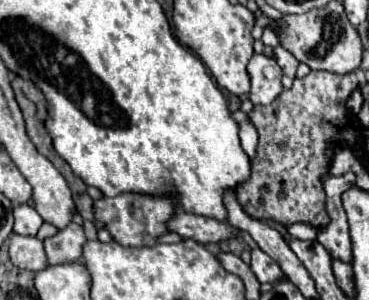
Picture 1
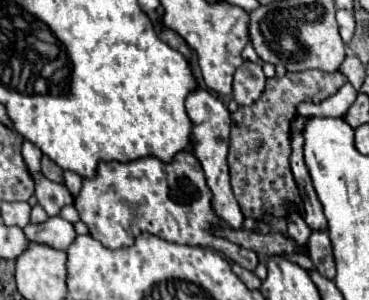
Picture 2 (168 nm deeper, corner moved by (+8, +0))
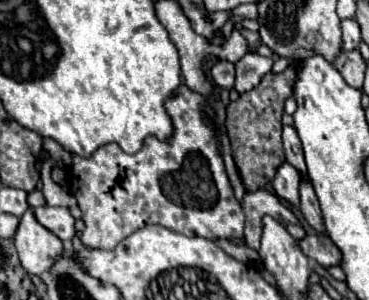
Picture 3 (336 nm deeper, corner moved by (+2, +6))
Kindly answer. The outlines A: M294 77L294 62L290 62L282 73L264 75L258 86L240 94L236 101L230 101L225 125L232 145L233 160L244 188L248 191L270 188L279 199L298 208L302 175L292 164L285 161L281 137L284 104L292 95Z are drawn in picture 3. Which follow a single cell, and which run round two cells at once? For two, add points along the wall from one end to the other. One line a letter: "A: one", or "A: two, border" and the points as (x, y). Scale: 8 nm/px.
A: two, border (284, 160), (270, 180), (270, 187)

